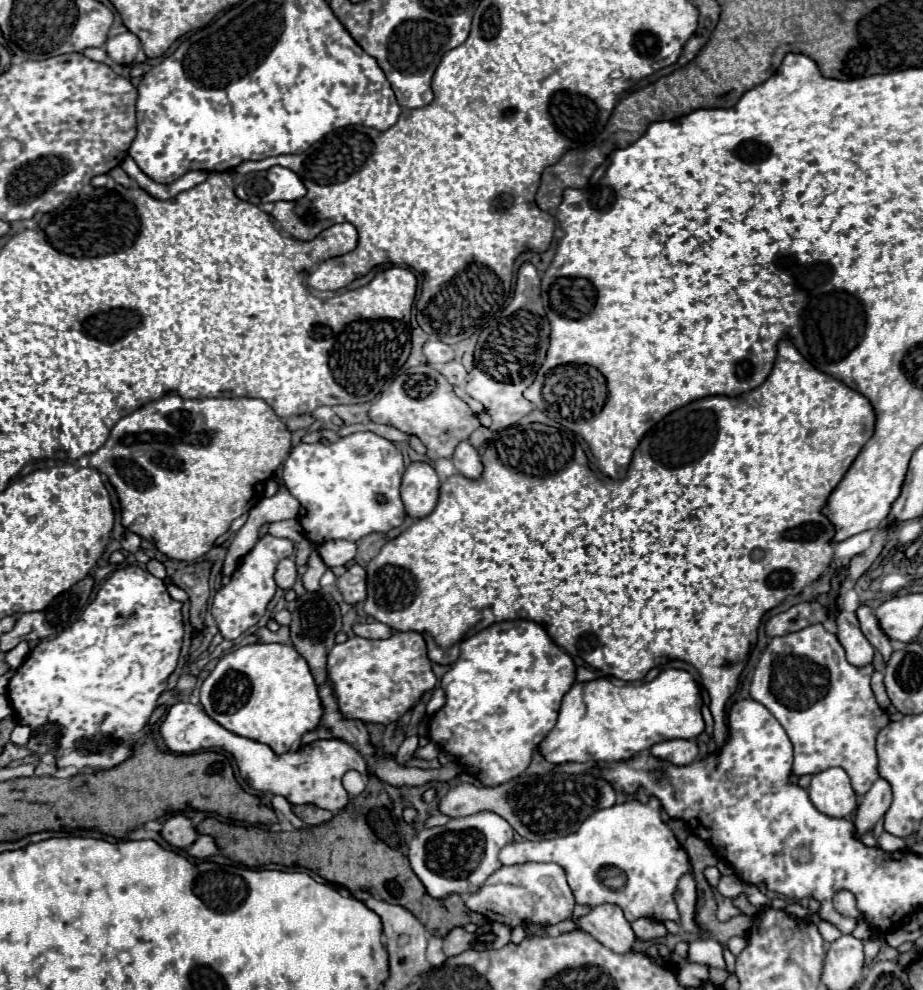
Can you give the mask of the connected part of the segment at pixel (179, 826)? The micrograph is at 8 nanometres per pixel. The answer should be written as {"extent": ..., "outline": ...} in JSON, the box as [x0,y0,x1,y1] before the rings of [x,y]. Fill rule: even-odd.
{"extent":[160,814,198,848],"outline":[[[182,814],[168,818],[160,834],[170,846],[176,846],[176,848],[190,848],[198,838],[196,826],[190,822],[190,818]]]}

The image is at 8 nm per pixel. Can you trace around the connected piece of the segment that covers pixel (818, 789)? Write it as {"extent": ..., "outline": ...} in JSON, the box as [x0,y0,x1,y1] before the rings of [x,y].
{"extent":[808,768,856,818],"outline":[[[828,768],[814,774],[808,796],[822,814],[832,818],[846,818],[856,810],[856,794],[842,768]]]}

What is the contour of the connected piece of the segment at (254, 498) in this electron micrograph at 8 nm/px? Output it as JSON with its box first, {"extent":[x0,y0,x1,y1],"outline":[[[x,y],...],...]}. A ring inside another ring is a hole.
{"extent":[90,394,292,562],"outline":[[[168,394],[160,400],[154,400],[146,406],[142,406],[142,408],[134,410],[132,414],[120,418],[116,422],[116,426],[112,428],[106,444],[98,452],[90,454],[90,466],[96,468],[98,472],[106,474],[110,484],[116,488],[118,498],[120,498],[120,506],[122,506],[122,526],[126,530],[130,530],[130,532],[142,536],[144,540],[152,542],[168,558],[196,562],[200,556],[204,556],[214,546],[216,538],[220,538],[222,534],[228,532],[230,524],[238,516],[248,512],[252,506],[256,506],[264,498],[266,482],[276,474],[278,466],[290,456],[290,450],[292,450],[290,430],[286,428],[286,424],[276,416],[276,412],[264,400],[254,400],[254,398],[196,398],[196,400],[184,400],[178,394]]]}

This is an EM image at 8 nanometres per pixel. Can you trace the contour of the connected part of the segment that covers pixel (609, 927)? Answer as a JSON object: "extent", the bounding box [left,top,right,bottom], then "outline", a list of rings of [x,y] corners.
{"extent":[580,904,636,954],"outline":[[[602,904],[598,908],[592,908],[584,918],[580,918],[580,928],[616,954],[632,952],[636,938],[630,922],[624,918],[618,906]]]}

